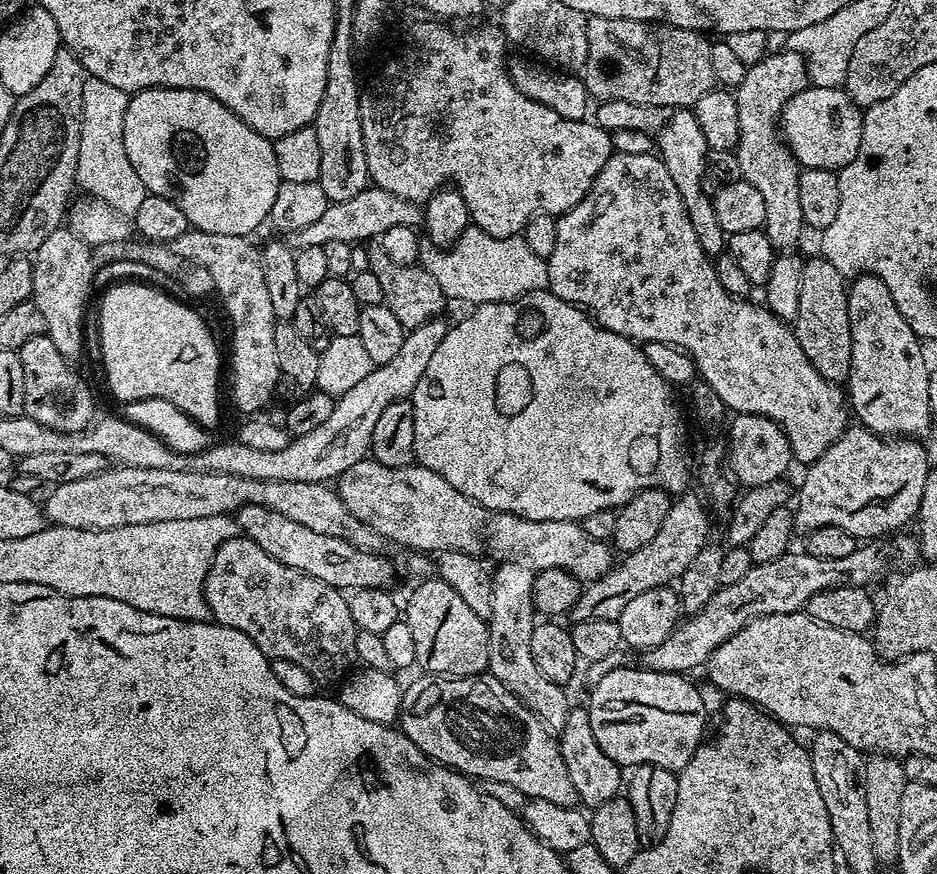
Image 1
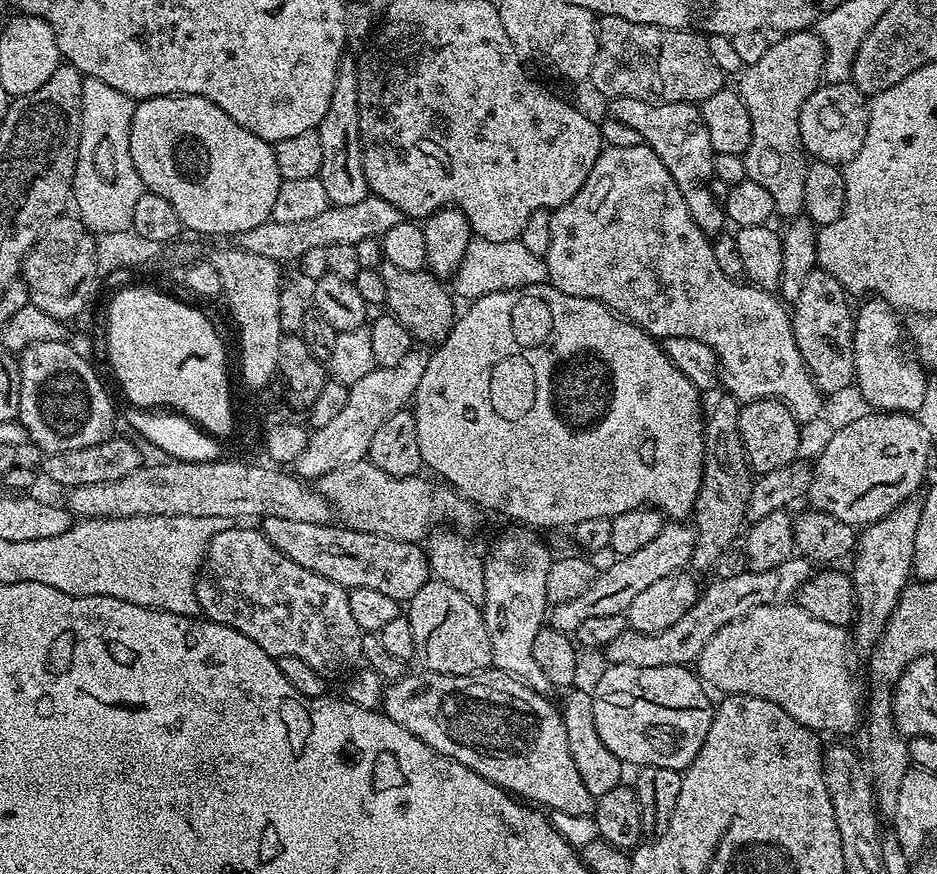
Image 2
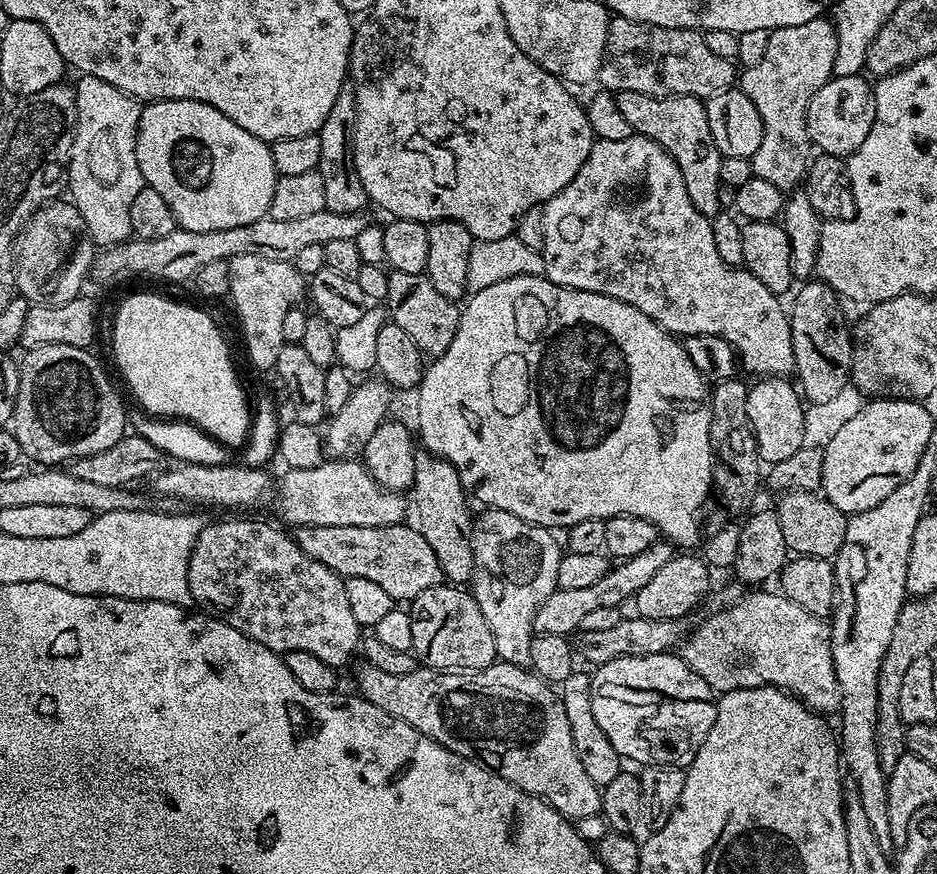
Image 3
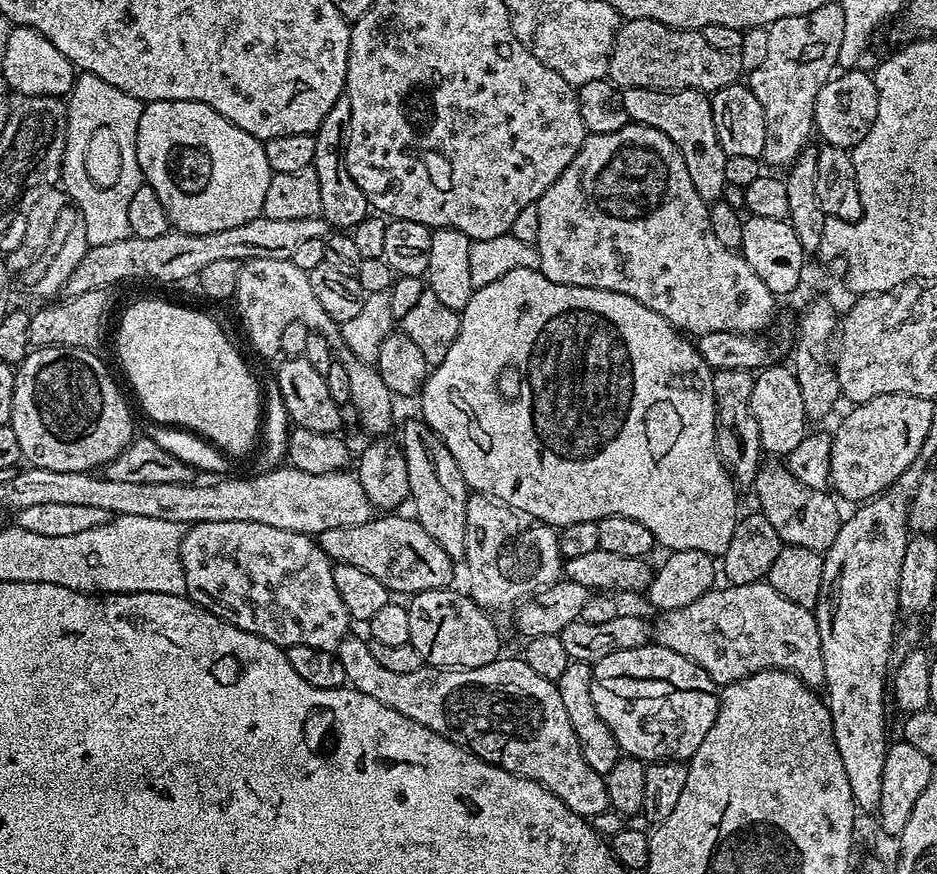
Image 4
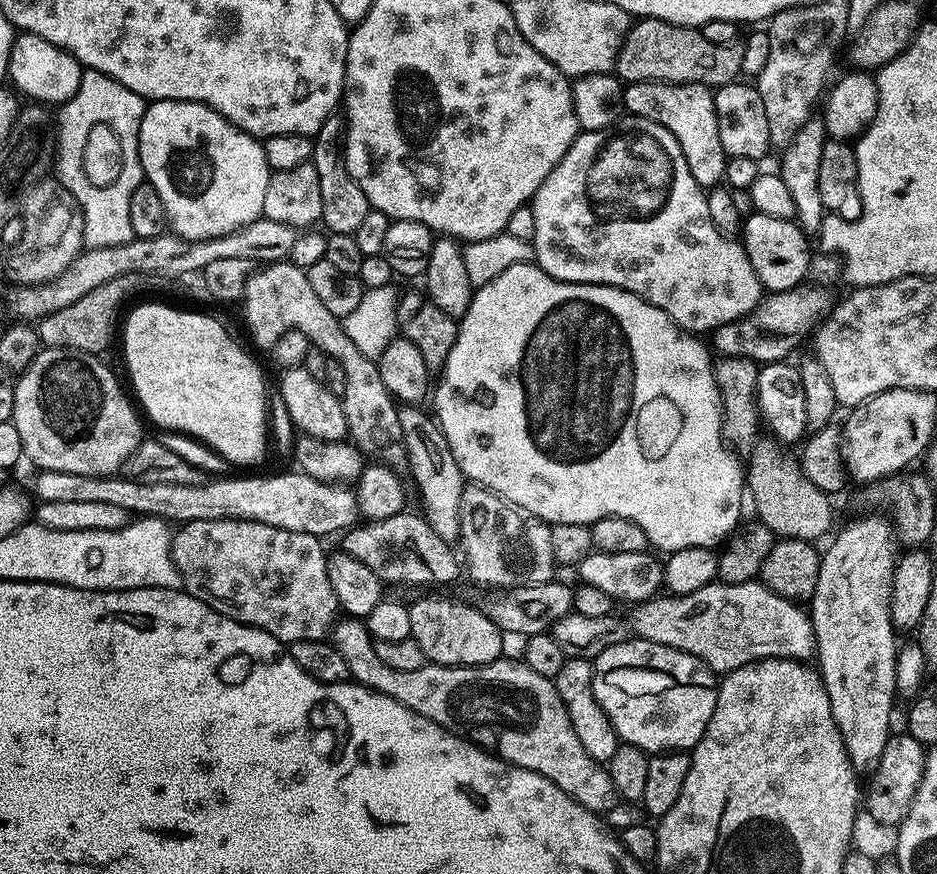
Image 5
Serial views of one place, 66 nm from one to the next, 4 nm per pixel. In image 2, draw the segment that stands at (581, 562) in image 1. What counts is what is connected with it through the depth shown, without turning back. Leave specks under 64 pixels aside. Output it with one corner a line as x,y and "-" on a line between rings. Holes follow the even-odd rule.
365,458
350,462
350,466
338,466
338,470
330,470
315,481
314,487
330,505
338,520
340,516
341,525
359,532
385,536
388,540
405,540
414,544
423,541
439,522
447,521
460,530
469,530
479,522
481,513
472,501
464,499
451,487
435,488
422,477
417,474
394,478
384,470
378,470
378,466

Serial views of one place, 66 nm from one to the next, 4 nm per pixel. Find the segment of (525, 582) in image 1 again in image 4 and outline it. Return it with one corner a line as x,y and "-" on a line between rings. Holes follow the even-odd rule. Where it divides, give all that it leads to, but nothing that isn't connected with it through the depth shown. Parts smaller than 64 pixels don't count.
479,494
469,495
466,502
466,542
464,543
464,558
463,563
468,564
468,584
470,589
470,595
475,604
479,608
485,610
493,610
492,608
508,608
520,603
521,600
532,595
533,592
540,591
541,588
549,588
551,584
556,583
562,576
562,557
560,554
560,540
558,532
553,525
544,524
540,520
535,520
533,516
524,516
522,520
521,513
517,512
515,508
507,507
500,503
498,500
492,499
491,496
482,496

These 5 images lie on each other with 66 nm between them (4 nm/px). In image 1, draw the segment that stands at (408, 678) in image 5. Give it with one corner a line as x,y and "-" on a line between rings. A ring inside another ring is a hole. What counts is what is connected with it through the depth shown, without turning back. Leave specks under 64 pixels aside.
420,674
409,688
403,689
398,727
406,734
406,738
410,738
410,742
414,742
414,746
418,746
418,750
422,750
437,764
445,764
480,782
493,780
496,784
505,784
521,792
528,800
554,802
554,806
567,808
577,807
574,782
570,782
566,762
562,762
557,737
547,724
542,723
509,688
502,686
502,682
498,682
498,678
491,674
455,678

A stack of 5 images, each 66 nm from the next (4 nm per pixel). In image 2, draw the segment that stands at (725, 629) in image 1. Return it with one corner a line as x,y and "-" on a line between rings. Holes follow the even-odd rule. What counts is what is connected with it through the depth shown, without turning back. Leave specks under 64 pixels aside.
799,554
782,562
774,570
761,572
745,571
733,576
716,578
709,588
701,591
699,598
674,622
661,632
634,632
625,630
602,650
608,664
629,664
630,666
692,666
699,658
706,642
730,622
750,614
758,606
787,604
795,597
797,590
807,582
814,571
813,565

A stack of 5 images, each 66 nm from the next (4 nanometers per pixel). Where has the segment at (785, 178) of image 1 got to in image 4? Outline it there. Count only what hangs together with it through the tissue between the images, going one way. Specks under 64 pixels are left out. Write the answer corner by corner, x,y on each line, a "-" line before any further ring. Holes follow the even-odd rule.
830,2
826,6
818,6
818,10
810,10
805,16
778,18
767,25
768,45
766,59
762,66
756,68
747,77
746,83
751,88
754,98
762,102
762,110
766,114
766,146
762,157
769,169
787,169
795,162
800,153
809,145
808,138
814,134
816,118
816,99
827,80
831,80
837,71
840,59
838,50
842,50
842,34
846,34
846,14
839,2

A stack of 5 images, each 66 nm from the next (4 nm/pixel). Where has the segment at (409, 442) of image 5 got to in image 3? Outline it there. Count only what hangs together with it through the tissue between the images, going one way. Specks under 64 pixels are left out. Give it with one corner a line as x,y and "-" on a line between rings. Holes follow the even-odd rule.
427,450
417,451
414,458
414,482
410,496
416,499
416,516
422,538
430,542
434,558
438,558
441,577
456,586
464,586
471,581
474,566
472,549
473,513
468,513
469,497
466,495
458,472
448,460
433,456

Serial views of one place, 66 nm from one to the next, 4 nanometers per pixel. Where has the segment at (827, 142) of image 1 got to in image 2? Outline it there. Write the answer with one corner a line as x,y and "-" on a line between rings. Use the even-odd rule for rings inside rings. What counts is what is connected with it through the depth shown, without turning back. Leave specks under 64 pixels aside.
850,82
825,83
817,88
810,98
806,98
800,111
800,133
805,152
813,161
824,160
837,166
847,164
856,157
858,150
862,150
862,142
866,142
869,107
864,93

